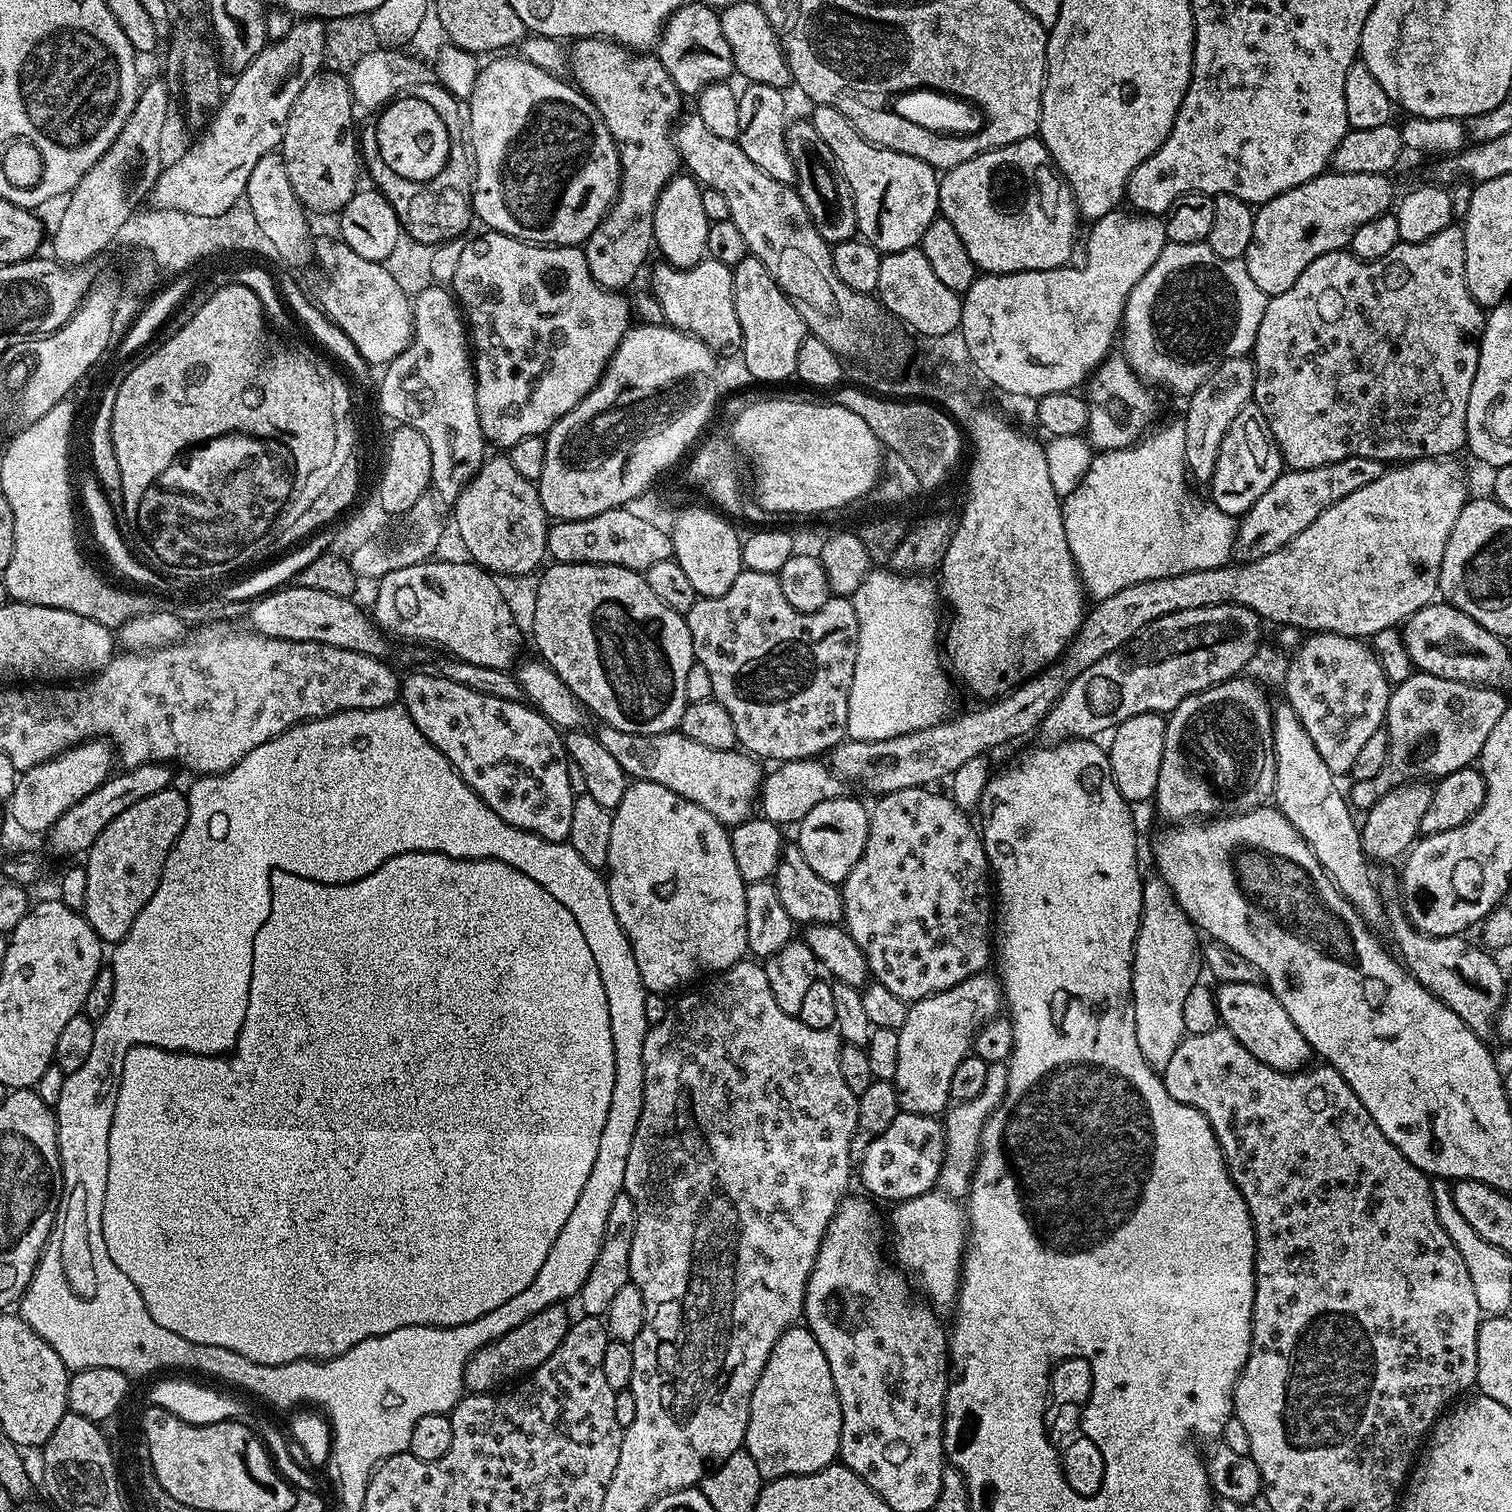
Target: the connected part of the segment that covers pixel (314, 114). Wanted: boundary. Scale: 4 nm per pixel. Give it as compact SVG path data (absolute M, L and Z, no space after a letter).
M321 70L317 76L310 78L310 82L306 82L306 86L302 86L302 90L298 94L298 102L294 102L294 110L290 110L288 125L284 131L282 155L294 194L309 213L339 213L358 190L356 179L362 176L362 161L358 151L358 132L352 129L352 124L354 124L353 103L347 75Z

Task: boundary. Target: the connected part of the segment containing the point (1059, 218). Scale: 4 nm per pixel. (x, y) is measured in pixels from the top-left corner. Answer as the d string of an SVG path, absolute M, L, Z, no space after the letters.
M1039 138L1019 140L1005 148L992 148L947 169L940 176L939 215L958 230L970 258L984 274L1062 268L1071 261L1068 259L1076 244L1076 199Z

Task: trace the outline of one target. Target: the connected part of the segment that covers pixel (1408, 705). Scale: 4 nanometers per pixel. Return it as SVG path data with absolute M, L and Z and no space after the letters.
M1413 671L1410 678L1393 687L1388 712L1384 715L1384 728L1388 734L1386 766L1374 778L1357 780L1351 785L1351 807L1367 810L1394 787L1421 778L1449 776L1454 770L1469 767L1479 757L1490 730L1509 707L1509 697L1499 688L1463 684Z

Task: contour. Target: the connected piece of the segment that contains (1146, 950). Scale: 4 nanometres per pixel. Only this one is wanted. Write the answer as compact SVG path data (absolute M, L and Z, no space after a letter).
M1152 874L1152 877L1144 880L1142 914L1132 955L1132 1005L1138 1038L1153 1036L1156 1048L1162 1049L1165 1054L1174 1052L1186 1035L1182 1022L1182 1006L1186 1002L1186 994L1190 994L1192 987L1201 979L1200 972L1202 976L1202 940L1198 929L1184 913L1164 879L1158 874Z

